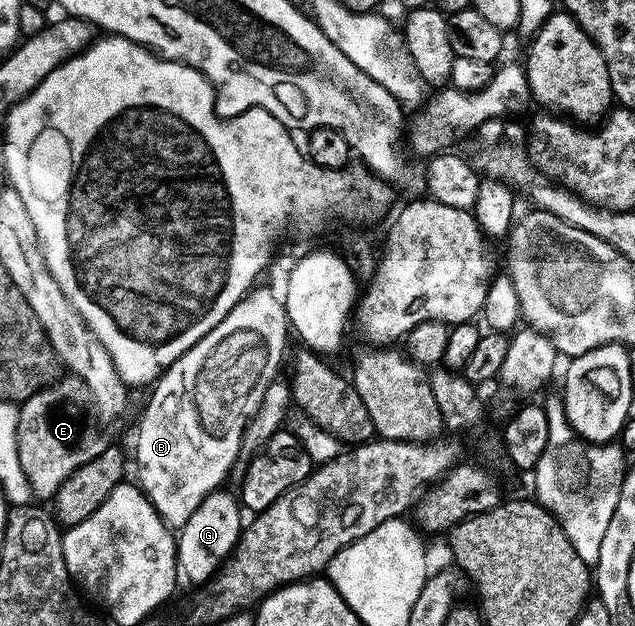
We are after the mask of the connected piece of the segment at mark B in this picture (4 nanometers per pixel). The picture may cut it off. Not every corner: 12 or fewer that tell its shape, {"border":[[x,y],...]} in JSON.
{"border":[[253,288],[151,387],[135,481],[169,528],[225,485],[288,314]]}

